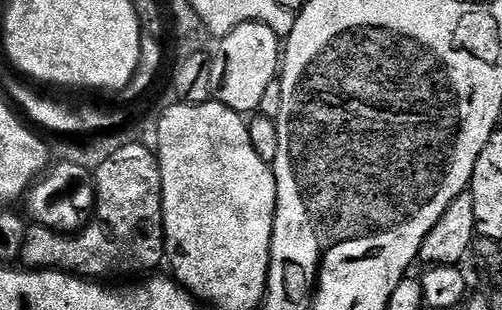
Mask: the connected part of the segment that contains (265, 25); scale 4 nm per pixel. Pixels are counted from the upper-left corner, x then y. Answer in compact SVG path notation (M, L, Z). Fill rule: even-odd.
M250 22L248 24L238 24L220 41L221 49L213 60L213 78L215 81L216 103L227 106L231 110L242 114L256 113L257 107L265 100L265 95L269 92L269 87L274 87L279 76L279 69L283 63L283 44L277 36L275 30L268 22Z

